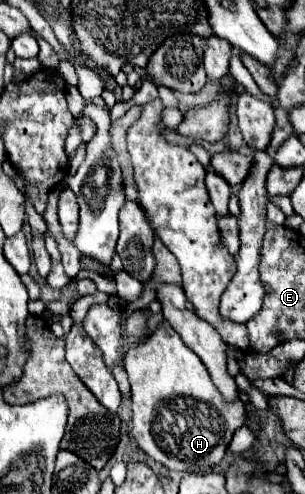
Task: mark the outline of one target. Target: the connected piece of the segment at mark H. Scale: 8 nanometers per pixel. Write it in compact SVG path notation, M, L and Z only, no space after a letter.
M162 321L148 335L148 339L128 349L124 357L124 367L132 387L132 435L138 447L152 459L174 471L194 473L218 465L228 449L234 431L244 425L244 403L240 399L226 401L220 395L200 357L180 339L180 335L176 335L176 331L172 331L168 321Z

